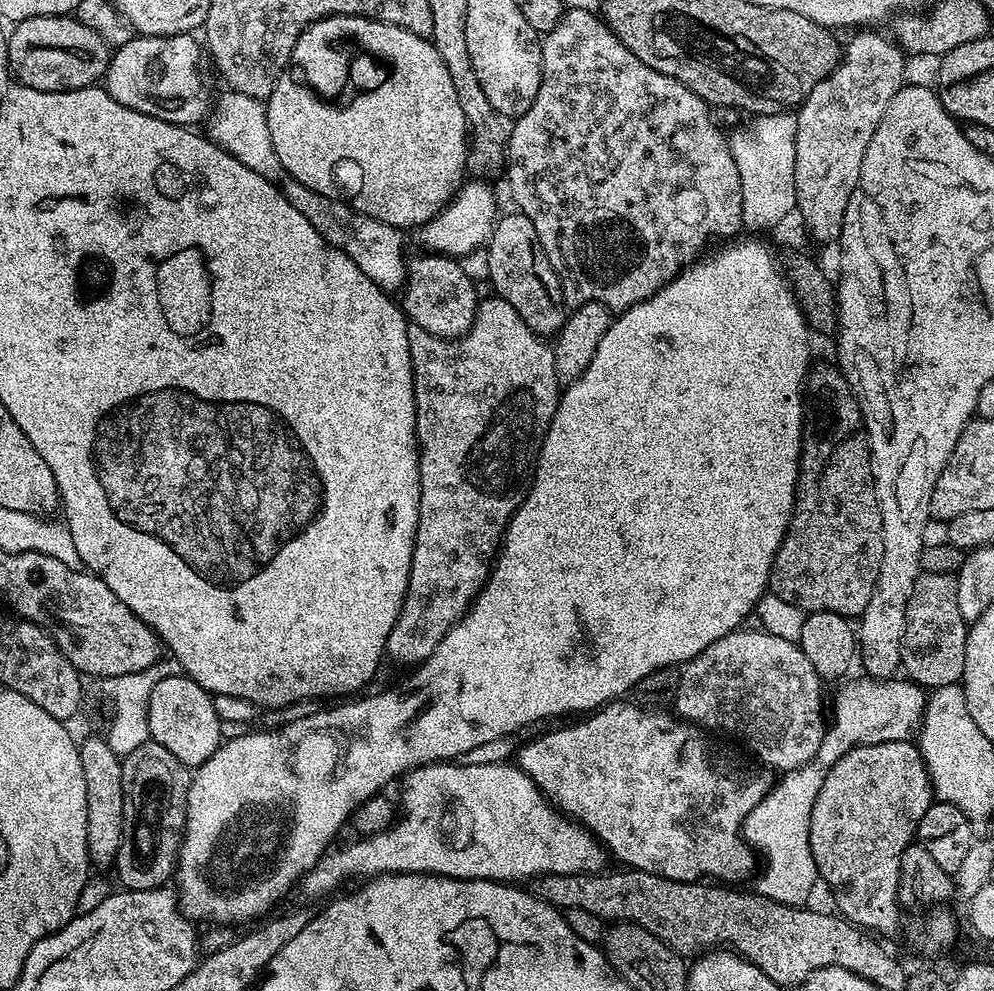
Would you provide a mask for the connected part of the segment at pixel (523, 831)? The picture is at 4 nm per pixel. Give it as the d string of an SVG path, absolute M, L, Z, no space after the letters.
M441 762L438 764L422 764L419 768L412 768L405 772L400 784L400 804L398 800L399 815L385 831L378 831L372 835L365 835L363 838L356 838L353 844L345 848L333 847L320 857L319 862L302 877L302 889L308 896L331 897L336 887L343 882L344 876L364 876L360 878L375 878L389 874L411 872L413 874L435 874L438 876L449 876L455 880L494 880L497 882L524 882L529 878L545 876L548 872L554 874L578 874L579 872L598 872L605 867L604 864L610 860L609 853L603 844L584 827L583 824L561 814L550 803L549 797L541 792L538 785L512 762L497 763L490 765L462 765L459 762Z

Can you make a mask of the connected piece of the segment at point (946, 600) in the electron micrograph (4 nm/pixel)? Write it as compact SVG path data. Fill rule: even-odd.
M921 571L906 606L906 626L900 639L900 663L907 679L925 690L959 685L966 666L969 625L958 611L958 586L953 574Z

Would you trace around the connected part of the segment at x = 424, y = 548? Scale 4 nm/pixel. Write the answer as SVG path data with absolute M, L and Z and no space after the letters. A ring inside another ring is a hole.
M495 294L489 296L489 300L481 299L477 303L476 317L468 333L464 336L457 336L454 340L444 340L441 336L430 334L425 328L414 323L409 323L408 326L412 377L414 378L414 402L416 403L416 447L420 450L420 505L418 506L420 517L416 523L416 541L414 542L406 598L402 602L402 610L394 622L394 630L390 630L388 635L386 649L387 655L393 656L400 664L419 666L425 660L429 660L434 654L434 650L438 650L438 642L442 642L445 634L464 617L464 613L472 607L476 595L484 588L484 583L488 580L488 574L492 571L497 551L502 543L504 530L508 527L508 519L516 513L518 506L522 506L522 502L530 490L532 474L544 441L544 435L548 432L556 403L560 401L562 384L556 375L554 354L552 353L553 345L545 337L530 330L530 326L526 326L526 322L522 322L522 318L518 318L518 310L514 310L514 306L510 306L510 302L506 302L501 296Z

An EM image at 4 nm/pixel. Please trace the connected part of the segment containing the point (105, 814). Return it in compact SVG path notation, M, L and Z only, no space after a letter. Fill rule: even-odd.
M92 736L79 741L82 774L86 774L86 840L89 861L108 869L115 863L126 835L126 801L122 786L122 760L110 750L107 739Z

